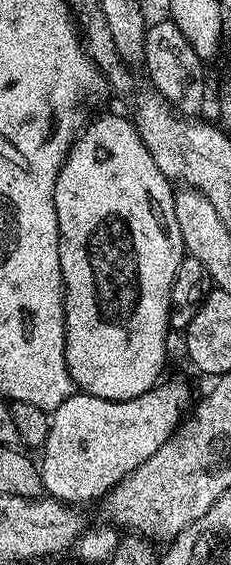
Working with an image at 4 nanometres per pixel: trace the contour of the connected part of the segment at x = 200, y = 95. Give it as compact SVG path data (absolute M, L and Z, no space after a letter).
M163 18L149 25L144 42L144 71L150 75L149 87L159 92L172 107L194 118L199 115L202 103L206 100L206 72L204 61L192 50L188 38L180 31L173 20Z

